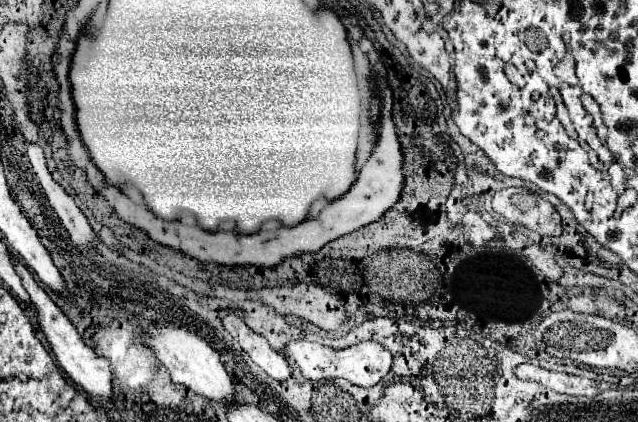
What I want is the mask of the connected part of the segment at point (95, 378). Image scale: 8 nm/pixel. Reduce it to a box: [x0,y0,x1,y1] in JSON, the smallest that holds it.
[16,263,114,403]

